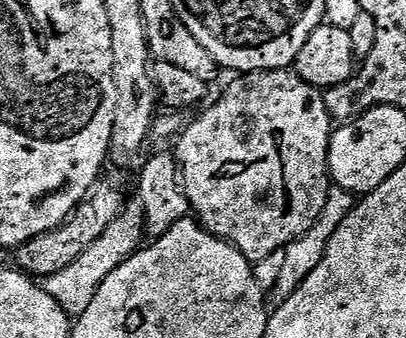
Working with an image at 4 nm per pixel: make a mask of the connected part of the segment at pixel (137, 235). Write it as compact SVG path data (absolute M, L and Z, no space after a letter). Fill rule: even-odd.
M136 198L130 200L130 204L128 201L122 207L115 222L111 222L111 226L107 226L107 230L103 230L103 234L99 238L95 238L95 242L91 242L91 246L87 246L87 250L83 250L83 254L79 254L79 258L75 258L75 262L71 262L71 266L67 266L67 270L44 277L43 286L47 290L47 294L51 294L51 298L55 298L55 302L59 302L59 306L63 306L63 310L70 318L81 316L83 310L87 310L87 306L91 306L95 294L99 294L99 286L103 286L107 274L119 270L119 266L123 266L123 262L127 262L127 258L134 256L146 243L147 233L143 206L141 201Z

